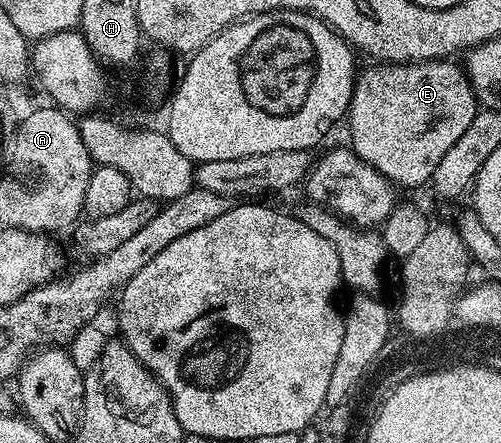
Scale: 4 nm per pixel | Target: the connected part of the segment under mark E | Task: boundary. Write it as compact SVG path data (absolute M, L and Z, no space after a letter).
M444 59L369 66L373 67L356 76L349 102L351 149L398 188L428 184L447 149L478 113L479 100L469 77L458 64Z

